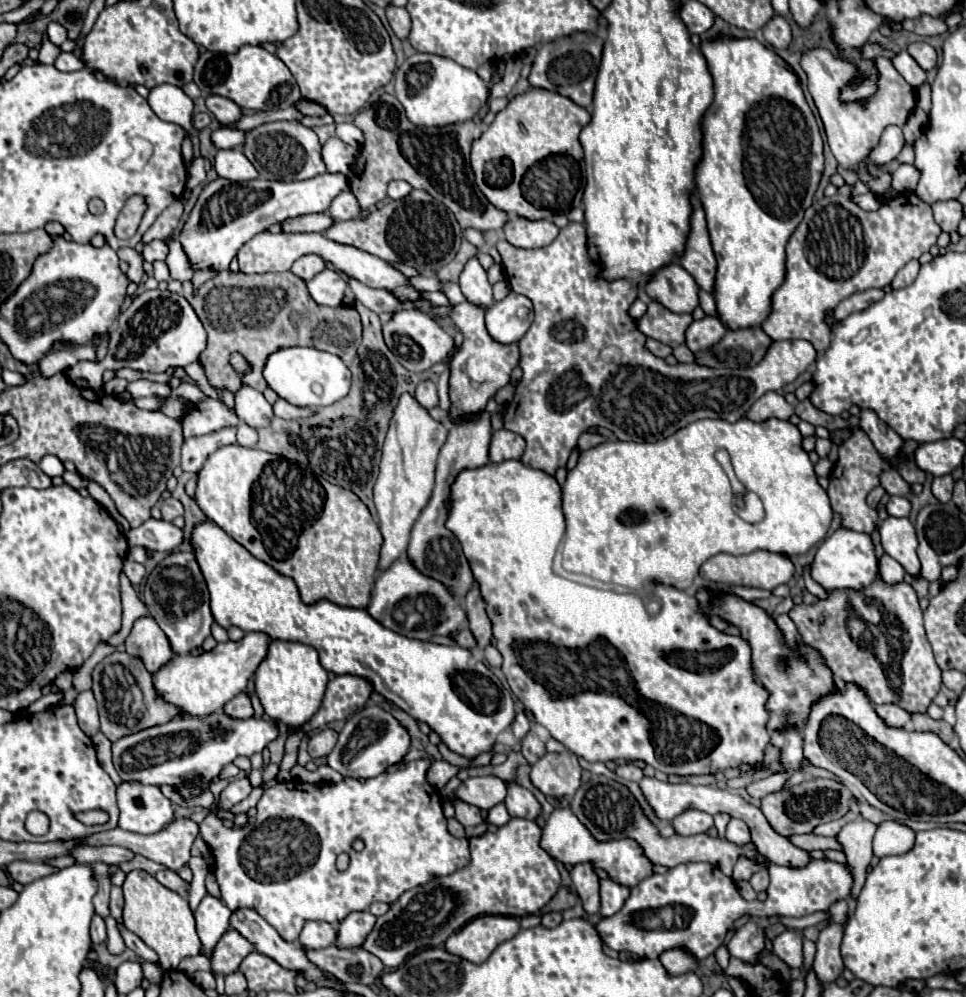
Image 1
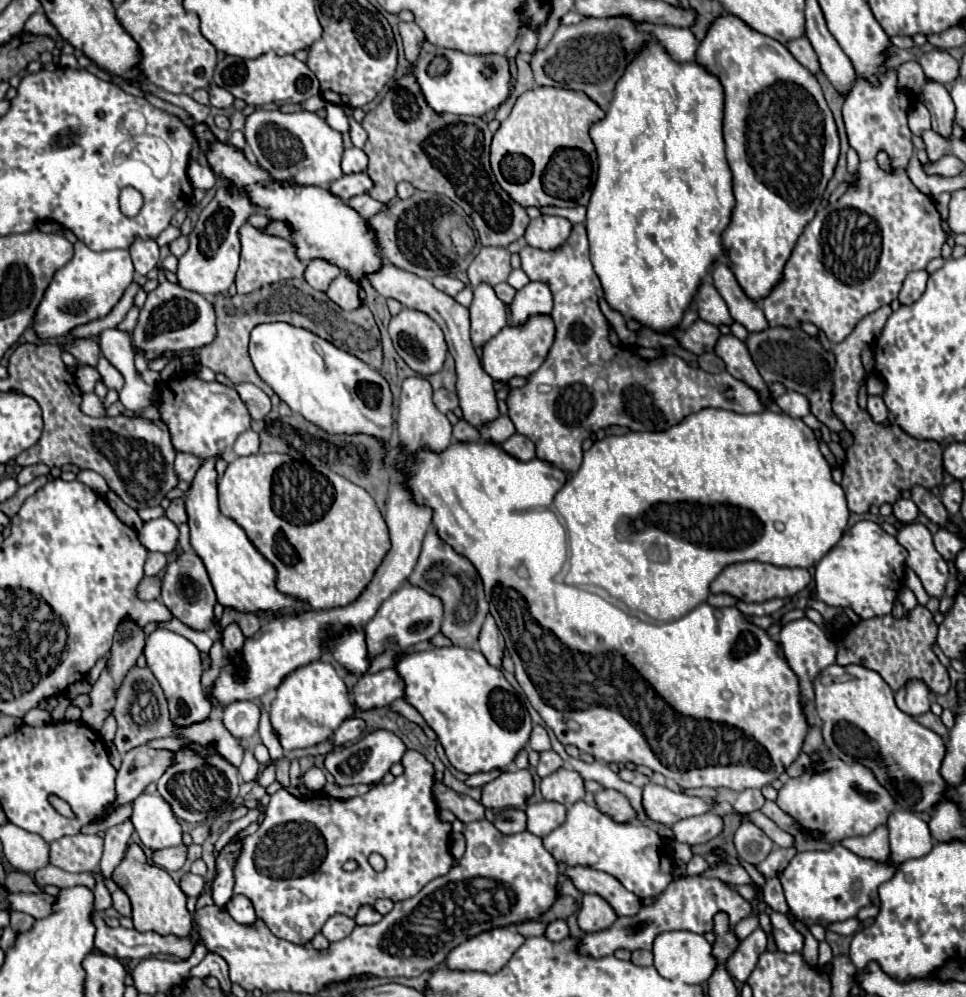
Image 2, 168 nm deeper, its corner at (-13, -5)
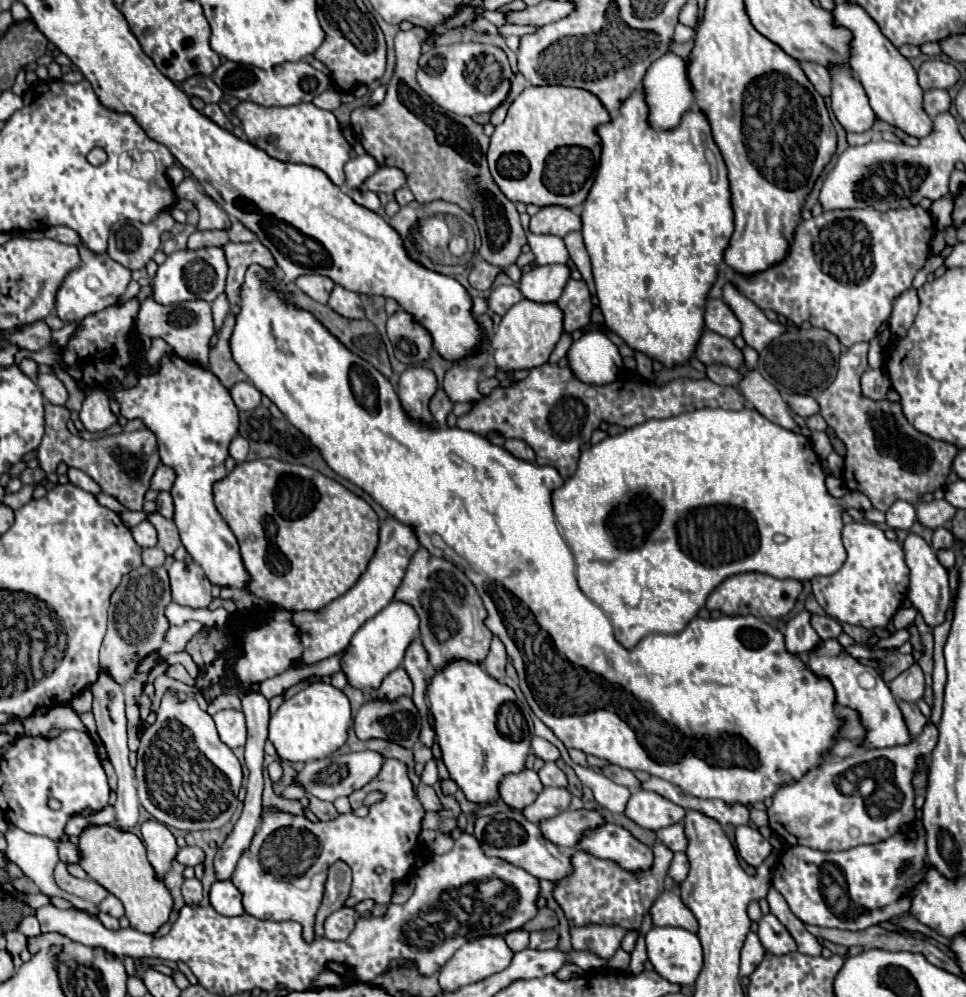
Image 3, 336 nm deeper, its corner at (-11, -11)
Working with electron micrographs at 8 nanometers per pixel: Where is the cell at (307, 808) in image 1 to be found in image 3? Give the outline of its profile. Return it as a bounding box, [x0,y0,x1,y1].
[232,758,426,942]

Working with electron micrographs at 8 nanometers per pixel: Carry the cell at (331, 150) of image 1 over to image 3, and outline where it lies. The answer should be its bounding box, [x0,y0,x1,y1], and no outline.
[344,154,378,188]

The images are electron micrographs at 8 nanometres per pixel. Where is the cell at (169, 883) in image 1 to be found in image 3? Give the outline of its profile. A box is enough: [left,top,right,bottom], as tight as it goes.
[182,878,202,906]

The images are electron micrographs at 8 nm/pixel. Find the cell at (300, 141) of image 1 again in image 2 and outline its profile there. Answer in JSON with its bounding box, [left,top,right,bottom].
[244,108,342,188]

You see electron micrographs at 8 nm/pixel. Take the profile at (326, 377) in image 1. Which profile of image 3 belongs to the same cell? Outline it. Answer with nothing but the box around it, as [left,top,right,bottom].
[230,264,840,804]

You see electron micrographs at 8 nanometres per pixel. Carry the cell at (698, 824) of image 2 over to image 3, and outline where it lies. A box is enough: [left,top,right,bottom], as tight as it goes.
[656,824,688,852]

